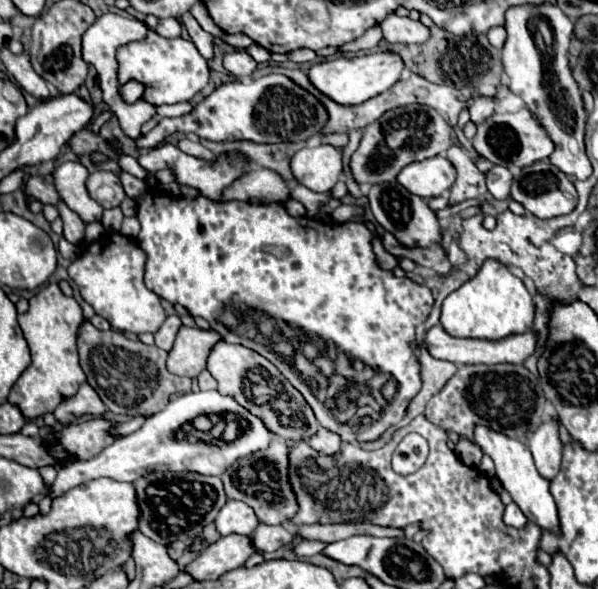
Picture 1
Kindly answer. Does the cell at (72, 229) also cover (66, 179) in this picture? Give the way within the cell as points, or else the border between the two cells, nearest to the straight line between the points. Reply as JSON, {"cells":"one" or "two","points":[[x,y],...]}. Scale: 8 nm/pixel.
{"cells":"two","points":[[60,200],[63,200],[86,223]]}

